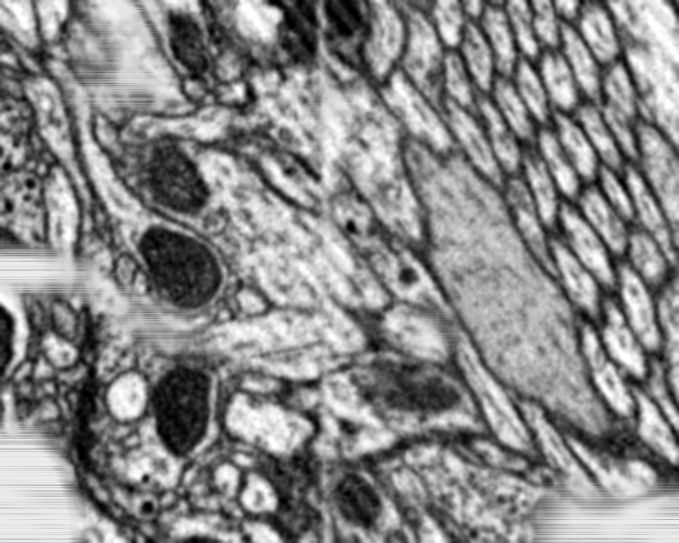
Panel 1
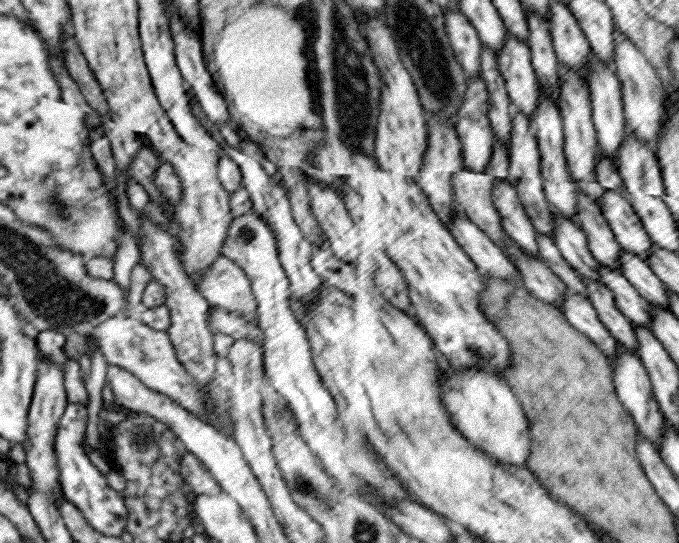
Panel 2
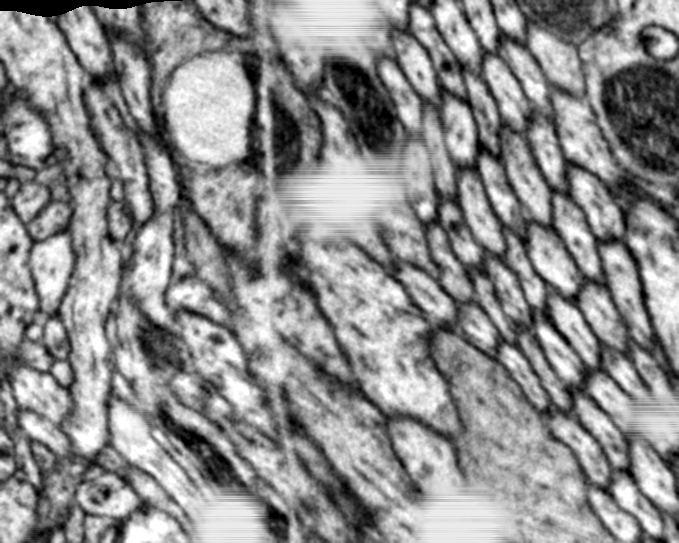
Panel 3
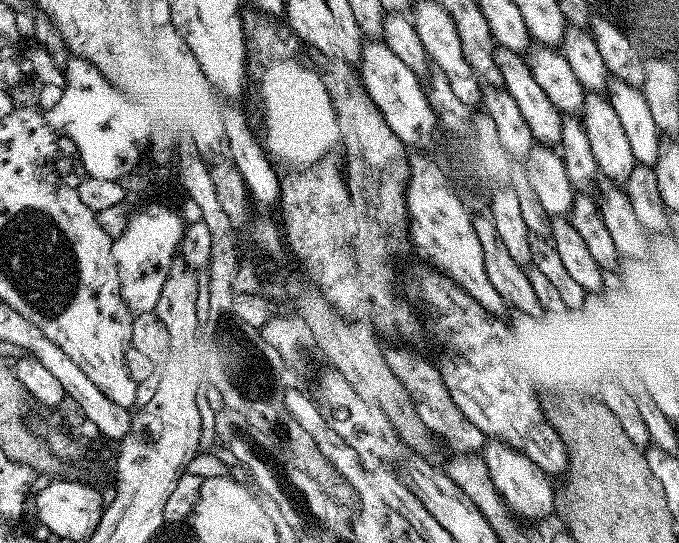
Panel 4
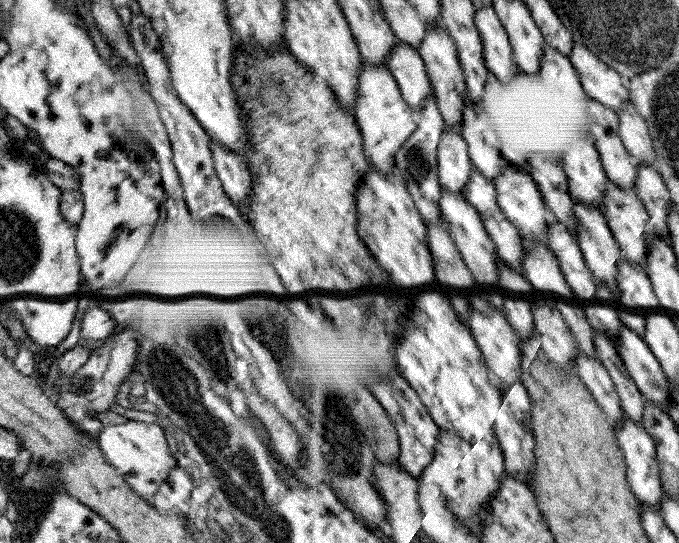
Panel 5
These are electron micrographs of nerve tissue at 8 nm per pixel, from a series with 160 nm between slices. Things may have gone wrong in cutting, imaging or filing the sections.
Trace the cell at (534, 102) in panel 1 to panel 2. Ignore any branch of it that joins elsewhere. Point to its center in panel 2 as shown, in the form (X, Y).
(605, 246)

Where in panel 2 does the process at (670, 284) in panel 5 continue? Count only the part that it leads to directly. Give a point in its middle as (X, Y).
(663, 227)

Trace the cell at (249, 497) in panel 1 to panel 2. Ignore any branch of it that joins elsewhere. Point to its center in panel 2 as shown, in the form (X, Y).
(221, 518)

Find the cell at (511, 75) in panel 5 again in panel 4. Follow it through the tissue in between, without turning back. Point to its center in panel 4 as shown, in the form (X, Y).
(503, 13)

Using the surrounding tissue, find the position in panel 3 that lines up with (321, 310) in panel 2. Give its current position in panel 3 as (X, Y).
(230, 348)

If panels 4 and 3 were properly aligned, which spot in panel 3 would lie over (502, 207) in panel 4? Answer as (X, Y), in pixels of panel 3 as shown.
(420, 200)

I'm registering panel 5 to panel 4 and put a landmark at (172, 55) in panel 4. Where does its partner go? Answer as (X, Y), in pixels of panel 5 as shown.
(130, 26)

